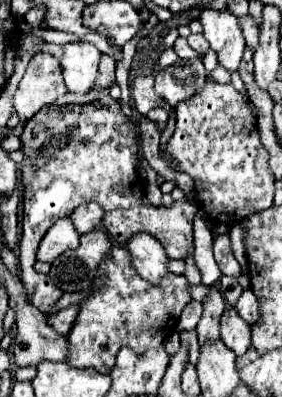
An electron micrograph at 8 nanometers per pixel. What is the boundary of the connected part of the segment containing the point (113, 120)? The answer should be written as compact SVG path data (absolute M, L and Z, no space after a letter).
M105 95L105 99L95 101L95 103L89 103L89 105L63 105L63 107L49 105L49 107L43 107L39 113L35 113L35 115L25 123L25 131L21 133L21 151L25 153L25 159L23 159L23 163L21 163L21 177L23 177L23 179L21 179L21 185L23 185L23 219L21 219L21 223L23 223L23 233L21 233L21 241L19 241L19 271L21 271L19 277L21 277L23 285L27 287L29 301L31 301L41 313L47 313L49 307L53 307L53 305L57 303L57 299L63 295L63 291L53 283L53 279L51 279L49 275L41 275L41 273L37 273L37 271L33 269L33 265L35 265L35 253L37 253L39 241L43 239L43 235L47 233L47 229L49 229L57 219L69 217L69 215L73 213L73 209L79 207L83 201L85 201L85 203L95 201L95 203L101 205L101 209L103 209L103 213L105 213L105 215L103 215L103 227L105 227L107 233L109 233L117 243L121 243L121 245L125 245L125 243L127 243L125 239L129 239L133 233L145 231L145 233L153 235L153 237L165 247L165 253L167 253L171 259L183 259L183 257L193 249L193 217L195 217L195 213L197 213L197 205L189 203L187 197L185 197L185 199L179 199L179 201L173 201L171 207L155 207L155 205L149 203L149 199L145 197L145 185L143 185L143 181L139 179L139 173L137 173L137 157L135 157L135 153L139 151L139 145L137 145L137 143L139 143L139 139L137 139L137 125L133 125L133 123L127 121L127 117L123 115L119 103L117 103L115 99L111 99L109 95Z

